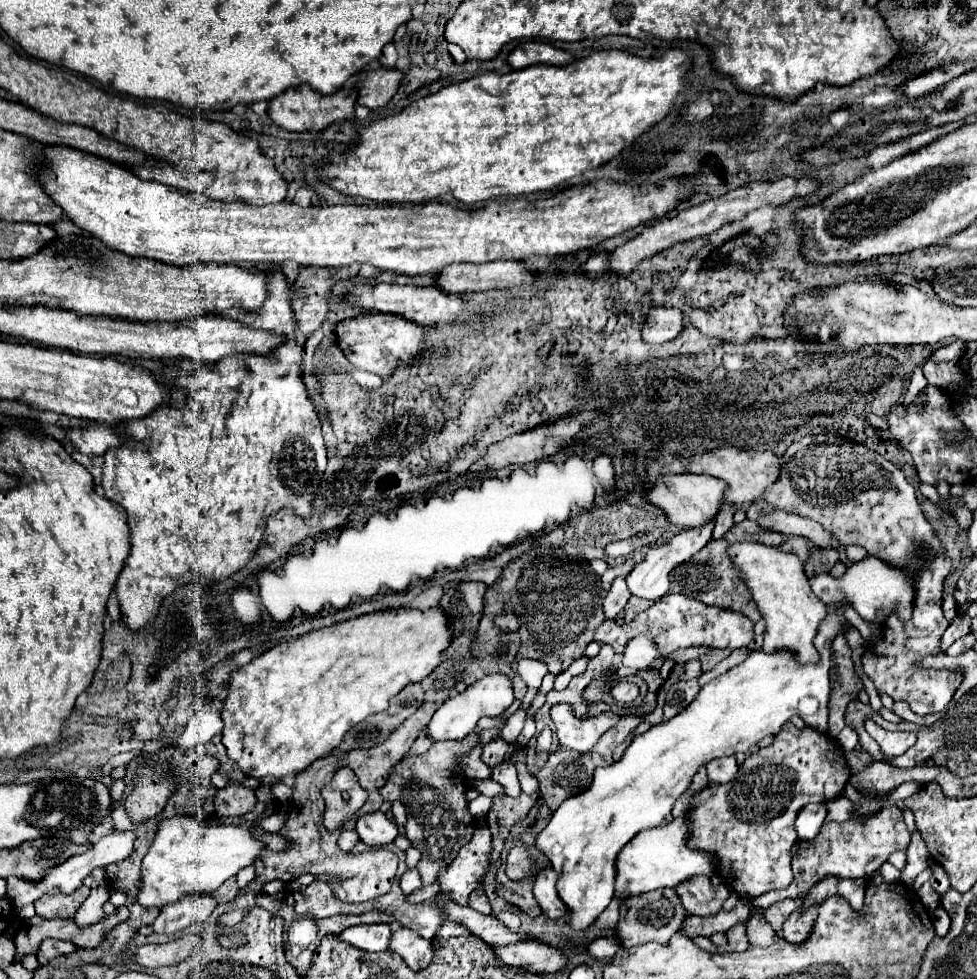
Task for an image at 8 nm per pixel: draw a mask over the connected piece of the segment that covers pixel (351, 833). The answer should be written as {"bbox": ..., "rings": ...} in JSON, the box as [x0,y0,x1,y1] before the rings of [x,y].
{"bbox":[338,830,359,852],"rings":[[[343,830],[338,840],[340,849],[349,852],[359,841],[359,837],[355,830]]]}

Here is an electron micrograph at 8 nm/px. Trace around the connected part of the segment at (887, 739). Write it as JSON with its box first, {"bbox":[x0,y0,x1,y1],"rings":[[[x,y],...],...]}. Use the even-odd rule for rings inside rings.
{"bbox":[865,720,917,758],"rings":[[[867,720],[865,728],[871,734],[871,738],[877,740],[879,748],[883,750],[883,754],[887,754],[887,758],[905,754],[909,750],[909,746],[913,746],[917,740],[917,736],[913,732],[889,732],[889,730],[877,726],[873,720]]]}

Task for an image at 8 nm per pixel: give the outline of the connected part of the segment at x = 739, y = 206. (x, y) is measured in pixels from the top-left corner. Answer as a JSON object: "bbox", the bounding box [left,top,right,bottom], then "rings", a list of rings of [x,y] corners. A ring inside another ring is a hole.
{"bbox":[583,178,817,278],"rings":[[[781,178],[781,180],[775,180],[775,182],[751,182],[749,186],[743,186],[743,188],[737,188],[733,192],[727,192],[719,198],[711,198],[711,200],[705,200],[701,204],[693,204],[685,210],[681,210],[675,218],[671,220],[665,220],[661,224],[655,224],[651,228],[647,228],[641,236],[625,242],[623,246],[615,248],[613,252],[605,252],[605,254],[591,254],[585,262],[583,262],[583,268],[587,270],[587,274],[591,278],[603,274],[605,268],[613,268],[617,274],[625,276],[629,274],[643,258],[647,256],[653,256],[677,242],[685,242],[685,240],[691,240],[691,238],[699,238],[699,236],[707,236],[707,234],[713,234],[717,232],[723,224],[729,224],[733,220],[739,220],[743,218],[749,210],[755,210],[755,208],[761,208],[761,206],[767,206],[767,204],[785,204],[789,202],[793,196],[805,196],[809,192],[813,192],[817,188],[817,184],[813,180],[807,180],[807,178],[801,178],[801,180],[793,180],[793,178]]]}

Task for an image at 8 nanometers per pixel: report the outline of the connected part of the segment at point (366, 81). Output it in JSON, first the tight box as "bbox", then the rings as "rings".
{"bbox":[357,68,403,110],"rings":[[[377,68],[377,70],[361,72],[361,82],[357,84],[357,90],[359,90],[357,102],[371,110],[385,106],[397,92],[401,78],[403,78],[403,72],[395,68],[391,70]]]}

